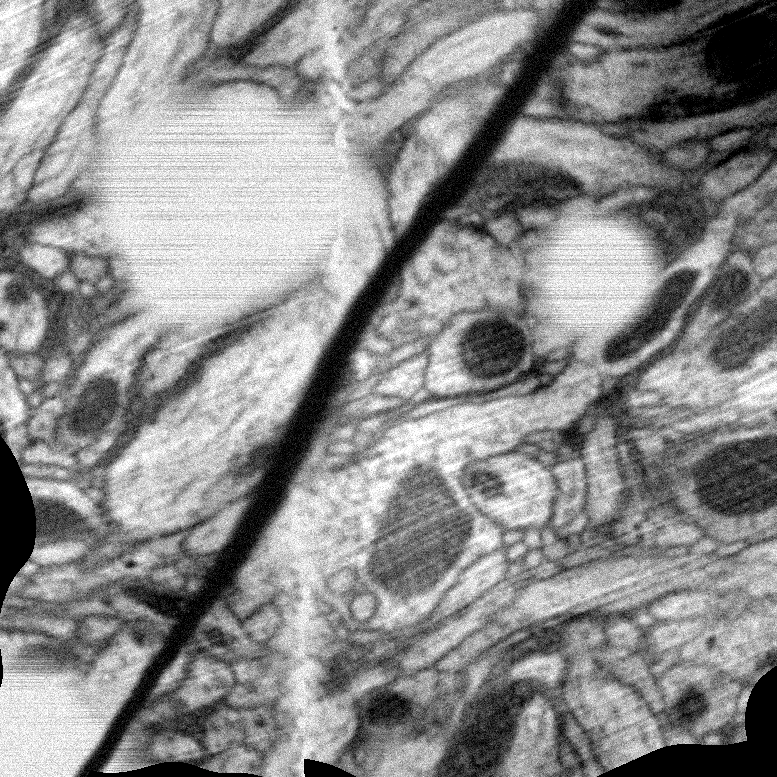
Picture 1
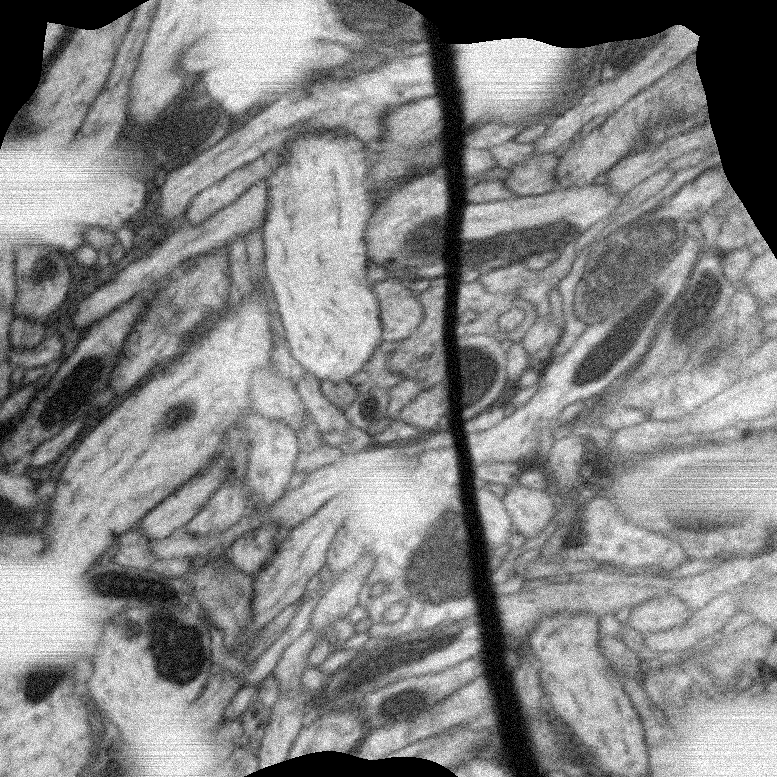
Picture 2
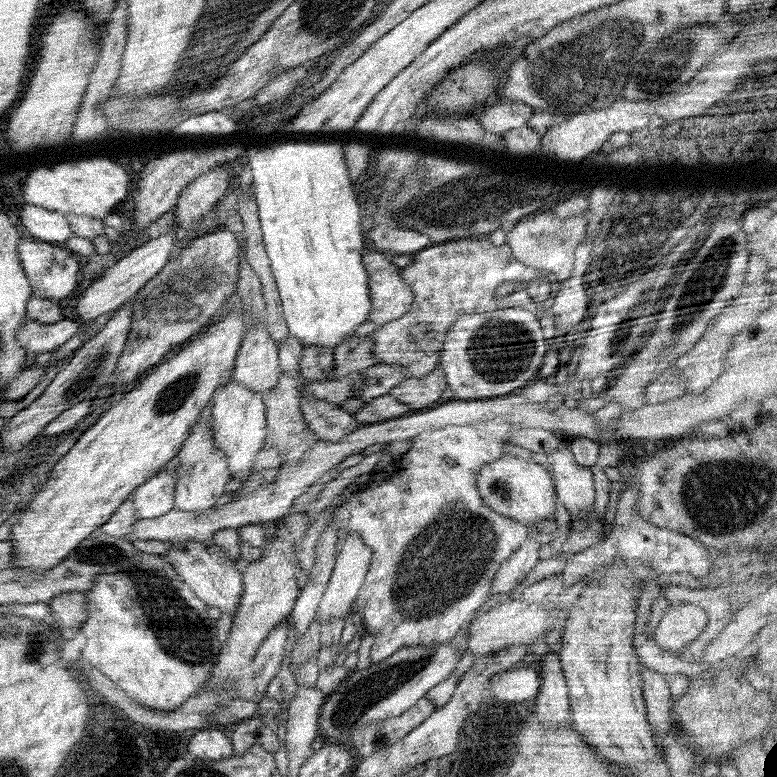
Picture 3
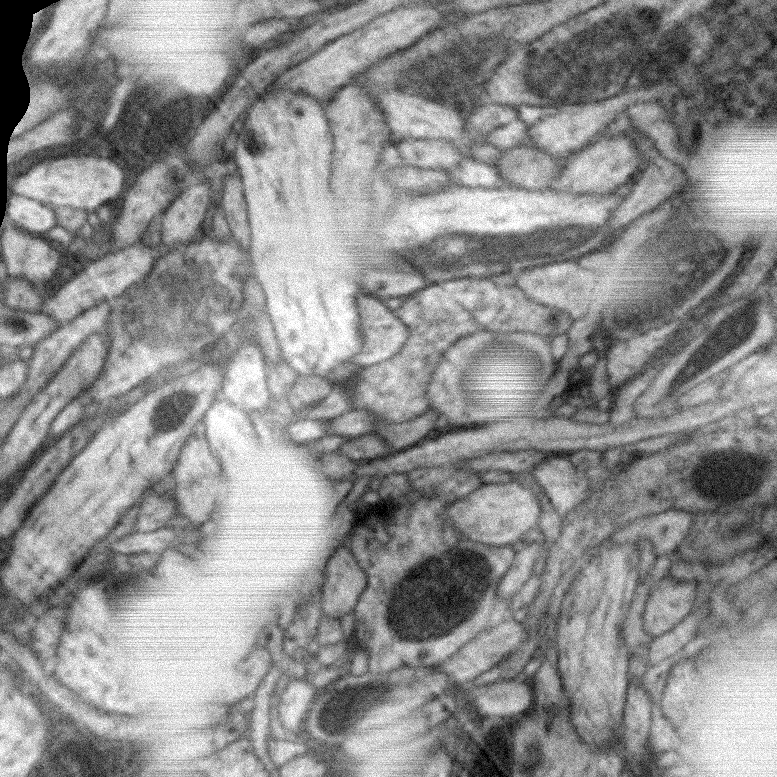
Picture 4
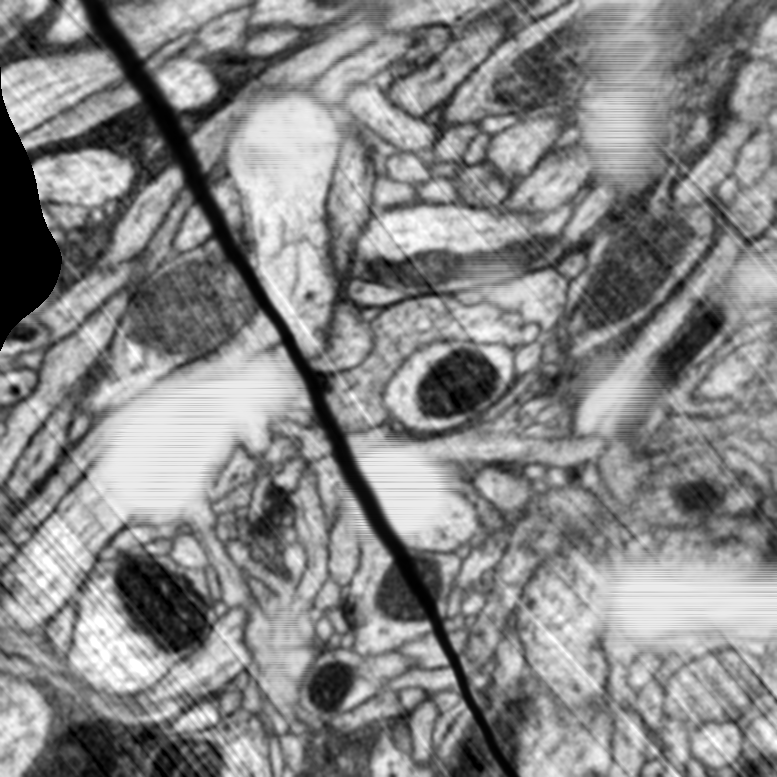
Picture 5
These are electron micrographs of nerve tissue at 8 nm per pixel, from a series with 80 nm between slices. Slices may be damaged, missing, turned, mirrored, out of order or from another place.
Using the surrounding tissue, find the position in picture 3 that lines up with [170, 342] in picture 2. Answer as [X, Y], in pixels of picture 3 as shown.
[180, 322]

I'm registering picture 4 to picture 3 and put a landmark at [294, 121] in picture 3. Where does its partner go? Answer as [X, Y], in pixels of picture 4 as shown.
[282, 73]

